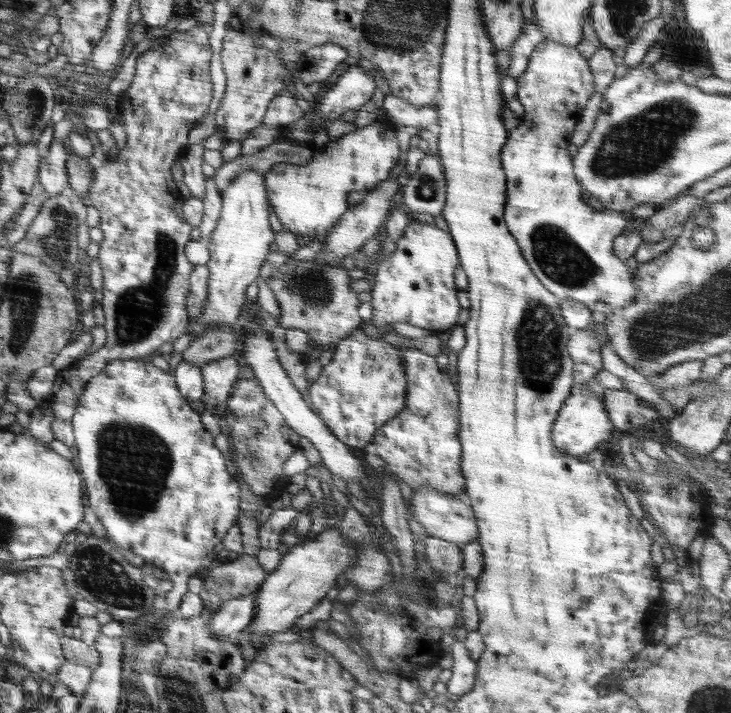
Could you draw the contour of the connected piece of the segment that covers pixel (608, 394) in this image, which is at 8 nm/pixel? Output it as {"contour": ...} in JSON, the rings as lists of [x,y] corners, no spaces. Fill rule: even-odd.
{"contour":[[[604,389],[602,404],[617,432],[636,432],[640,426],[659,418],[649,403],[628,390]]]}

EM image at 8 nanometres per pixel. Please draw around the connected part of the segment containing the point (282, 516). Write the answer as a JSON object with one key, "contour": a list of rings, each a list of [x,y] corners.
{"contour":[[[294,508],[275,510],[262,521],[259,526],[259,538],[262,548],[278,549],[282,543],[281,537],[301,512]]]}

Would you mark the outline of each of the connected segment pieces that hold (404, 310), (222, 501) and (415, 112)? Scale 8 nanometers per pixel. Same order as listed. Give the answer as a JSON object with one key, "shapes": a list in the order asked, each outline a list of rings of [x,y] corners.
{"shapes":[[[[410,221],[396,241],[396,250],[382,260],[372,280],[372,318],[363,321],[374,328],[392,329],[395,322],[430,331],[450,331],[458,322],[461,308],[454,272],[460,266],[458,249],[450,231],[436,225]]],[[[131,358],[116,359],[110,361],[100,374],[90,378],[90,382],[84,387],[84,393],[80,395],[78,404],[72,417],[73,435],[75,438],[76,459],[79,473],[81,474],[84,486],[84,494],[88,499],[88,504],[98,521],[104,525],[108,540],[120,550],[131,550],[134,554],[142,556],[145,563],[152,564],[170,575],[173,583],[171,591],[166,593],[165,601],[167,602],[167,610],[170,614],[178,615],[184,593],[188,591],[187,585],[189,579],[198,574],[202,568],[212,567],[216,562],[216,554],[214,547],[222,543],[227,531],[237,525],[237,519],[241,509],[239,508],[241,488],[239,487],[239,479],[232,476],[226,468],[226,460],[224,455],[218,450],[214,442],[214,436],[204,429],[202,421],[200,421],[200,412],[193,410],[178,391],[174,374],[165,372],[161,368],[153,365],[150,359]]],[[[386,95],[382,109],[395,124],[400,123],[406,126],[430,128],[438,120],[435,113],[436,107],[416,109],[406,100],[393,95]]]]}

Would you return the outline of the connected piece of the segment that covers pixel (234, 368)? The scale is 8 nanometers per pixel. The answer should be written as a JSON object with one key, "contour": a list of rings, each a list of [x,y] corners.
{"contour":[[[228,356],[226,358],[210,361],[202,366],[202,377],[204,377],[204,394],[215,398],[222,404],[231,394],[234,382],[237,382],[240,366],[239,357]]]}

